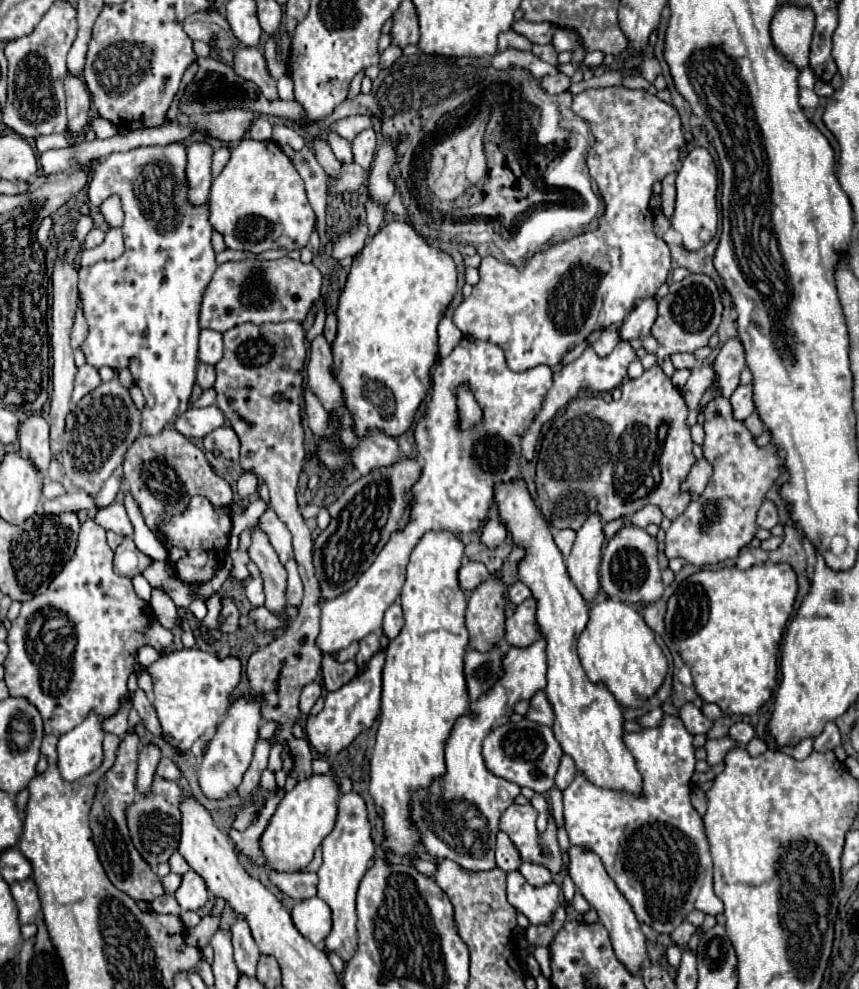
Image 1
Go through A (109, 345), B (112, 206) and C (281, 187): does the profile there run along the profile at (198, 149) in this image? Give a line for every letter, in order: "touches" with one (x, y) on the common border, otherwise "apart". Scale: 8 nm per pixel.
A: touches (186, 183)
B: apart
C: touches (209, 191)

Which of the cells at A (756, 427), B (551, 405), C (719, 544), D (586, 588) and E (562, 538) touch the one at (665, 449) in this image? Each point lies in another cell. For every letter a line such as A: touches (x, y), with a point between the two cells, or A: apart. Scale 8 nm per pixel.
A: apart
B: touches (574, 398)
C: touches (683, 511)
D: touches (588, 517)
E: touches (566, 528)

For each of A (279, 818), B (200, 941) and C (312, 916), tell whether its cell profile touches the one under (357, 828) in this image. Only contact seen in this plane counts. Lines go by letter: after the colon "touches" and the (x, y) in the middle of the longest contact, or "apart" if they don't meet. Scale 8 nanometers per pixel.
A: touches (335, 819)
B: apart
C: touches (330, 917)

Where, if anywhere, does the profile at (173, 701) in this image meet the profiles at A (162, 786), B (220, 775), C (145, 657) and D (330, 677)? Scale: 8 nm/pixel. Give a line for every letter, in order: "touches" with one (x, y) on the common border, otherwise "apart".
A: apart
B: touches (222, 718)
C: touches (152, 662)
D: apart

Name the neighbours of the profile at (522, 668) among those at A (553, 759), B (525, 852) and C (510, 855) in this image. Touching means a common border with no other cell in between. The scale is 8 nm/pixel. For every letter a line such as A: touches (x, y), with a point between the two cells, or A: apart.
A: touches (486, 764)
B: touches (501, 814)
C: touches (494, 847)

